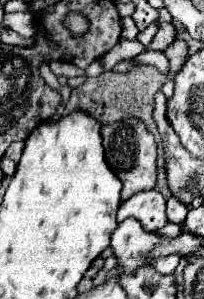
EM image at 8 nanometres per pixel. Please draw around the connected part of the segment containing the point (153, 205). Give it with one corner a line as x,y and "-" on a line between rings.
157,189
135,193
135,197
129,197
121,203
117,221
123,221
127,217
139,219
147,231
157,231
165,227
169,223
165,215
165,197

